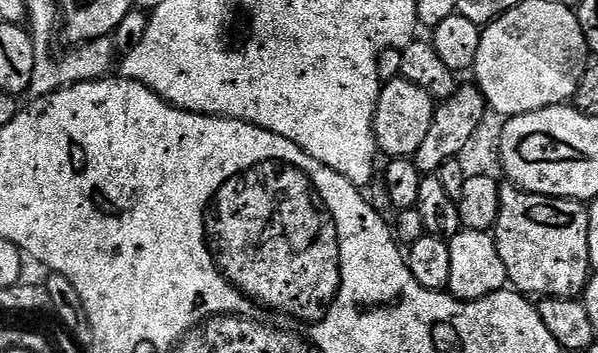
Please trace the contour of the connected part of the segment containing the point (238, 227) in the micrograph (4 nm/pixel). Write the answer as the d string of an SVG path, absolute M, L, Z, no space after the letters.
M267 159L248 171L234 175L215 198L206 217L207 245L215 265L235 287L236 292L252 295L275 311L284 311L295 319L314 325L327 315L341 285L341 241L337 237L335 211L323 199L315 175L291 159Z

